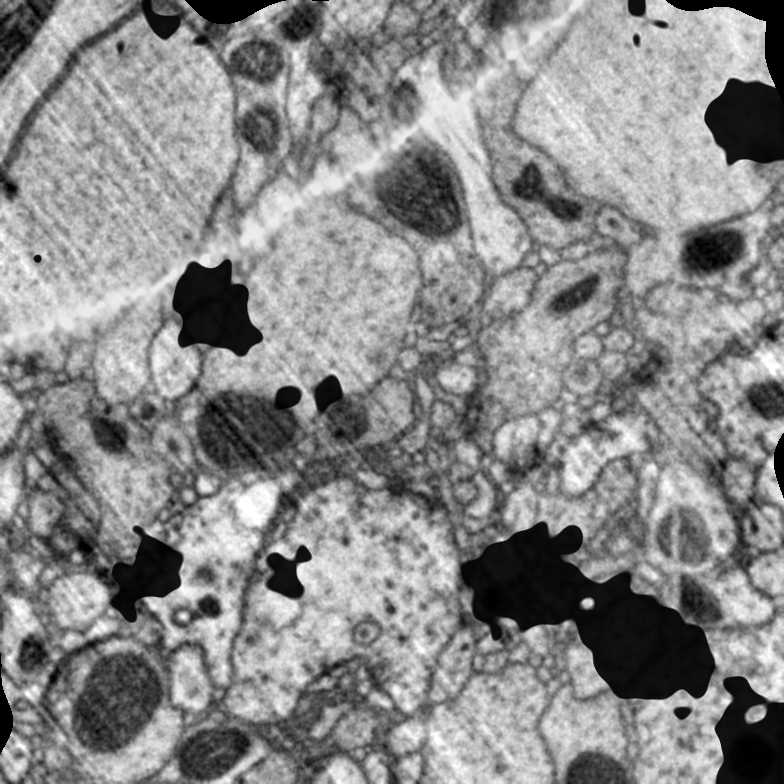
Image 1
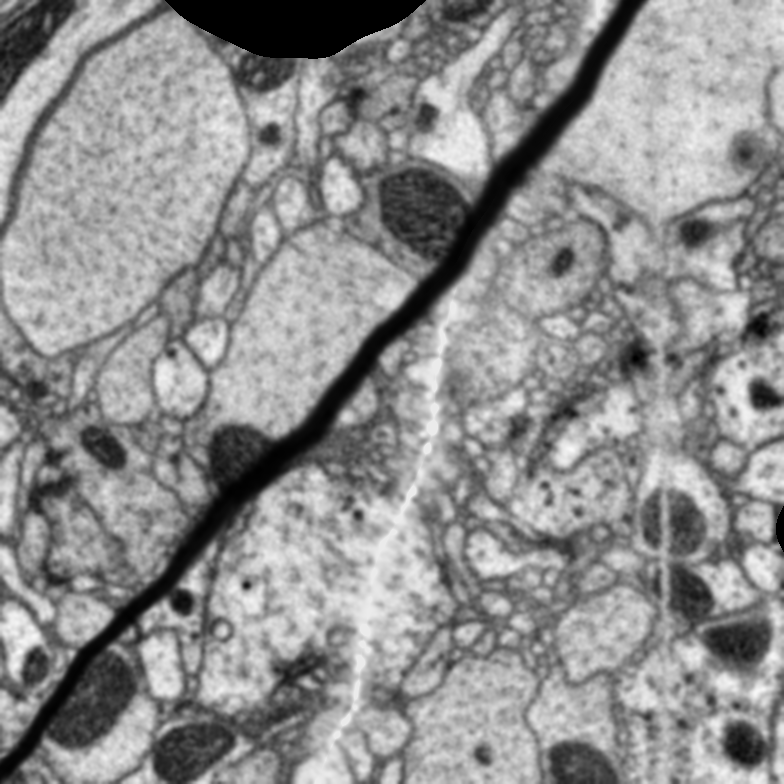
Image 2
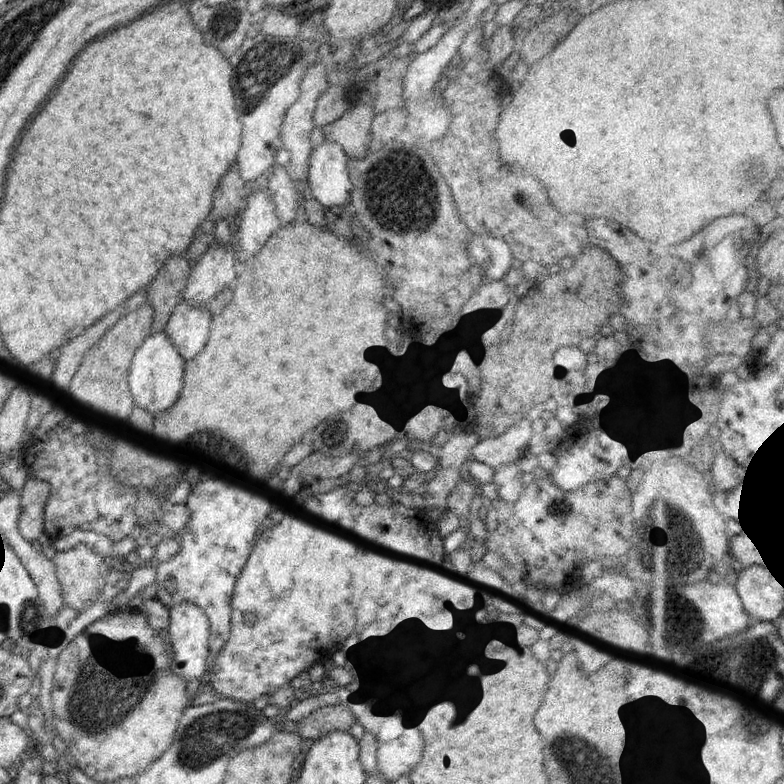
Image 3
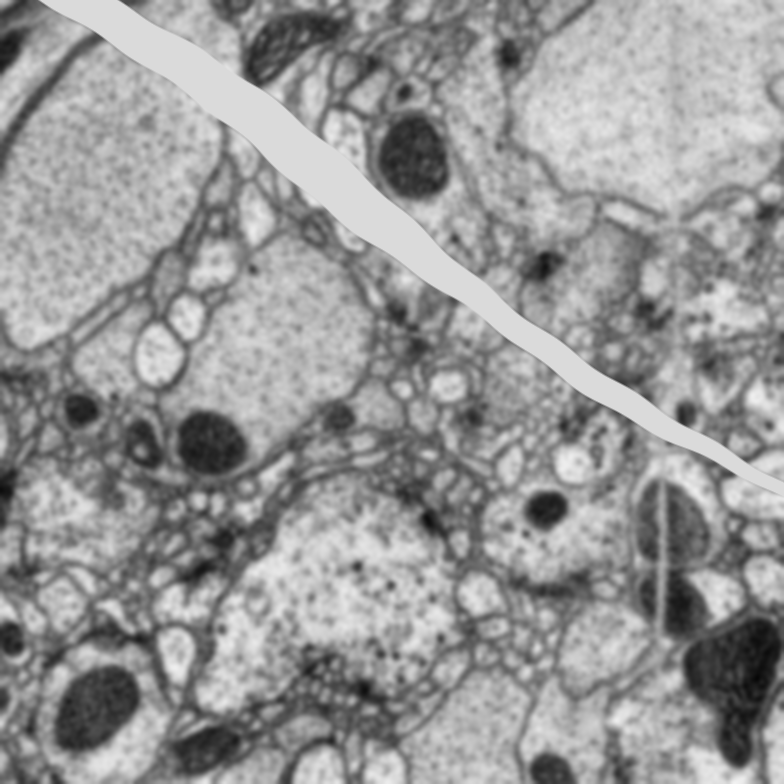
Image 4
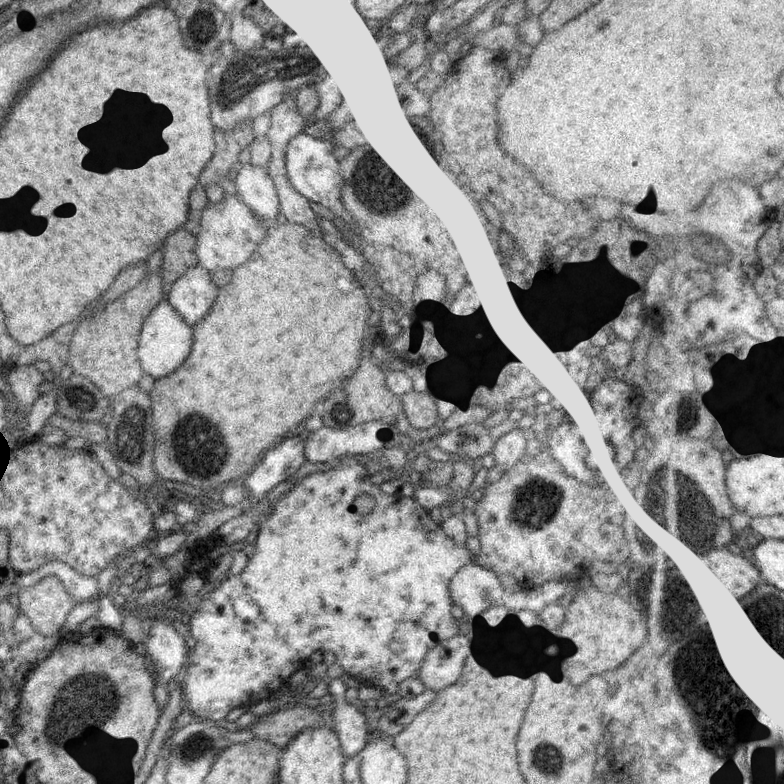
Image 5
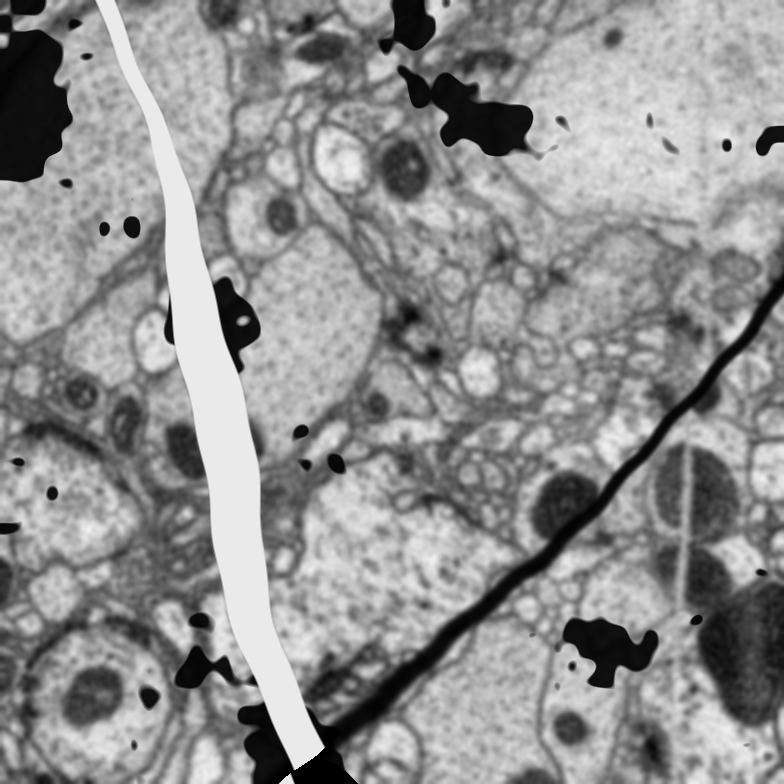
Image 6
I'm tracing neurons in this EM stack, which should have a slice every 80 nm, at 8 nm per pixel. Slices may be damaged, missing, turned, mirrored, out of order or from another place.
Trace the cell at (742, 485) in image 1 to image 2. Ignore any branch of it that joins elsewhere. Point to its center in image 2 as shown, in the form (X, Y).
(727, 457)

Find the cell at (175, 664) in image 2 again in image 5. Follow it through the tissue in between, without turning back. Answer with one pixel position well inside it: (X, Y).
(163, 644)

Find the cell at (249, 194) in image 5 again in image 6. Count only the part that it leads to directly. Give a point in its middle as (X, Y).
(282, 165)

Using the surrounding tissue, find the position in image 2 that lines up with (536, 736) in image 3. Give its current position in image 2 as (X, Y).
(527, 734)

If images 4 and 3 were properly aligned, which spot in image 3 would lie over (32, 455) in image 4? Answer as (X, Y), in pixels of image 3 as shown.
(52, 417)

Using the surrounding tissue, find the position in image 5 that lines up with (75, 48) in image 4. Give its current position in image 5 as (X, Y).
(71, 43)

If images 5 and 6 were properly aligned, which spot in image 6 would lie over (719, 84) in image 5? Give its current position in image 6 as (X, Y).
(741, 101)

